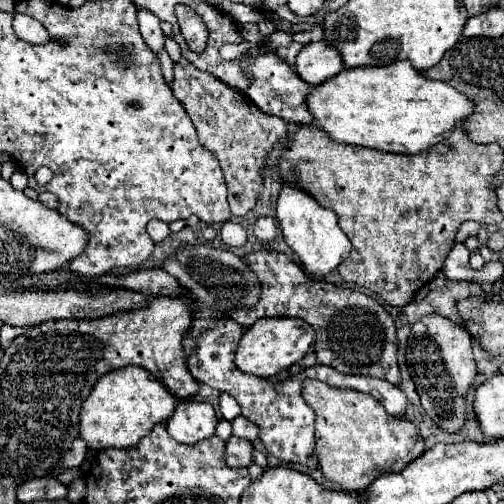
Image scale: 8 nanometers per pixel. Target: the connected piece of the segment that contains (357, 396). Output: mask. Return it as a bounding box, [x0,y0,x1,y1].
[303,378,427,492]

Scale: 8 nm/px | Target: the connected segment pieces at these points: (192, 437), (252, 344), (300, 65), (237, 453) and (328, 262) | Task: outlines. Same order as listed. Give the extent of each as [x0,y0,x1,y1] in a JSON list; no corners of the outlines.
[[167,400,217,444],[235,318,313,378],[295,42,343,86],[225,436,253,468],[277,186,351,280]]

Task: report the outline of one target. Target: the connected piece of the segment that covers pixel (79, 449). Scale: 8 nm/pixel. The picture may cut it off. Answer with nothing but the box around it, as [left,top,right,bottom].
[63,438,87,468]

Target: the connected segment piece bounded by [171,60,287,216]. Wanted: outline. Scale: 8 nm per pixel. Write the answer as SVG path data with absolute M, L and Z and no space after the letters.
M179 60L175 64L175 78L171 88L187 110L197 130L199 142L219 158L229 188L231 212L235 216L245 216L255 206L263 188L261 168L265 156L273 150L273 144L283 142L287 136L285 120L261 112L243 92L237 92L219 78L197 70L187 60Z

